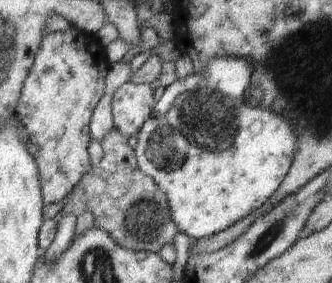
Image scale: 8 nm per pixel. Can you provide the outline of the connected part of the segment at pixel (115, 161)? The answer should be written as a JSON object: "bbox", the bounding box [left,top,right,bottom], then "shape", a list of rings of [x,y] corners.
{"bbox":[54,129,182,253],"shape":[[[112,129],[101,142],[104,155],[92,169],[86,171],[80,176],[78,185],[70,193],[68,202],[62,207],[54,217],[54,223],[58,223],[64,215],[72,215],[72,217],[80,217],[82,213],[90,213],[94,219],[94,227],[104,229],[105,233],[111,237],[116,245],[122,249],[134,252],[160,253],[160,249],[164,245],[172,245],[176,233],[182,233],[178,229],[178,225],[172,221],[172,211],[168,205],[168,195],[156,185],[156,181],[152,177],[147,177],[138,168],[135,151],[128,143],[128,137],[124,133],[120,133],[120,129]]]}

